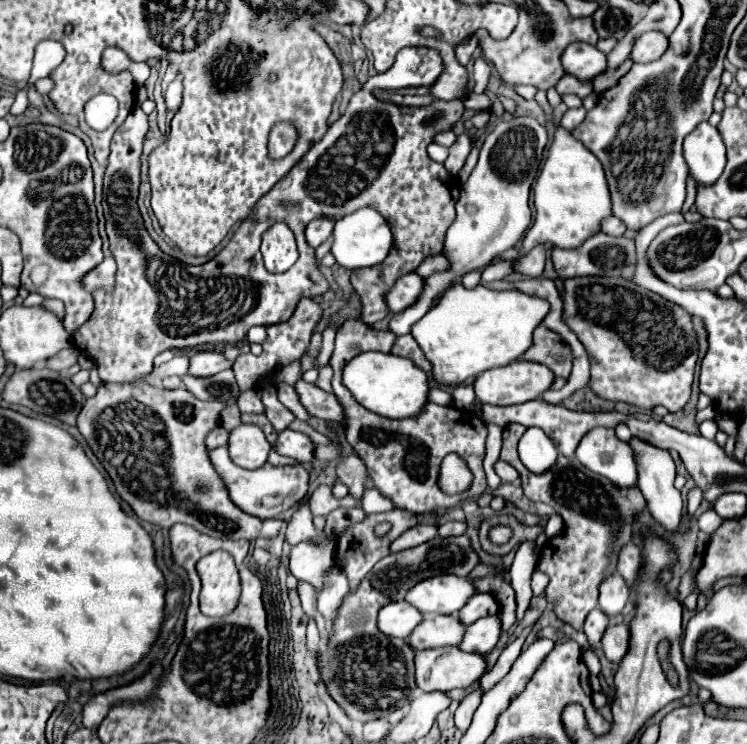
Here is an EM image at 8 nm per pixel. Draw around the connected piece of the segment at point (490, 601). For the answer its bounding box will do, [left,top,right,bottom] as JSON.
[460,593,500,625]

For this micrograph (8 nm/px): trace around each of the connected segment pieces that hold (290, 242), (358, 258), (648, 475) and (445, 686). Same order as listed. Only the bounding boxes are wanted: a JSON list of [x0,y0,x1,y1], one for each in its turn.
[[260,223,299,273],[332,207,392,269],[630,437,682,531],[416,647,486,691]]

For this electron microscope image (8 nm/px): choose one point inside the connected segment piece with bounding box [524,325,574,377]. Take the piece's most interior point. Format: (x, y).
(548, 348)

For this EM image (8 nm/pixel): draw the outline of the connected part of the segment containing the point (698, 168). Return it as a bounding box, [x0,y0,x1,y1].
[684,123,726,187]

